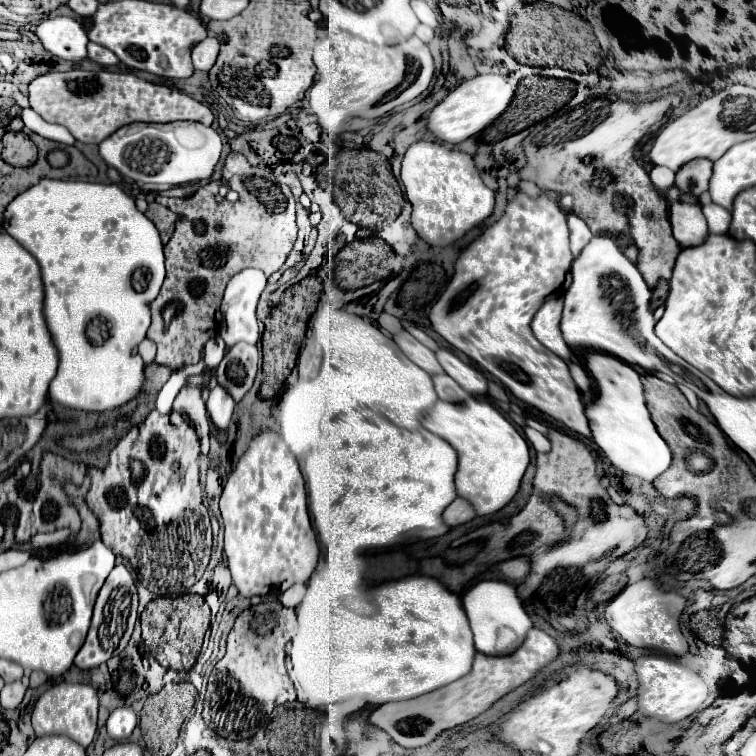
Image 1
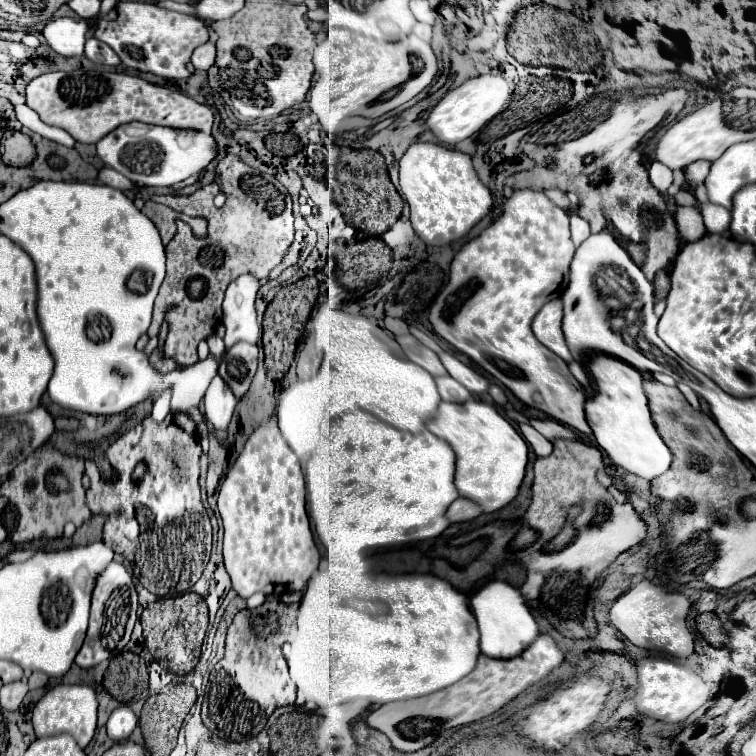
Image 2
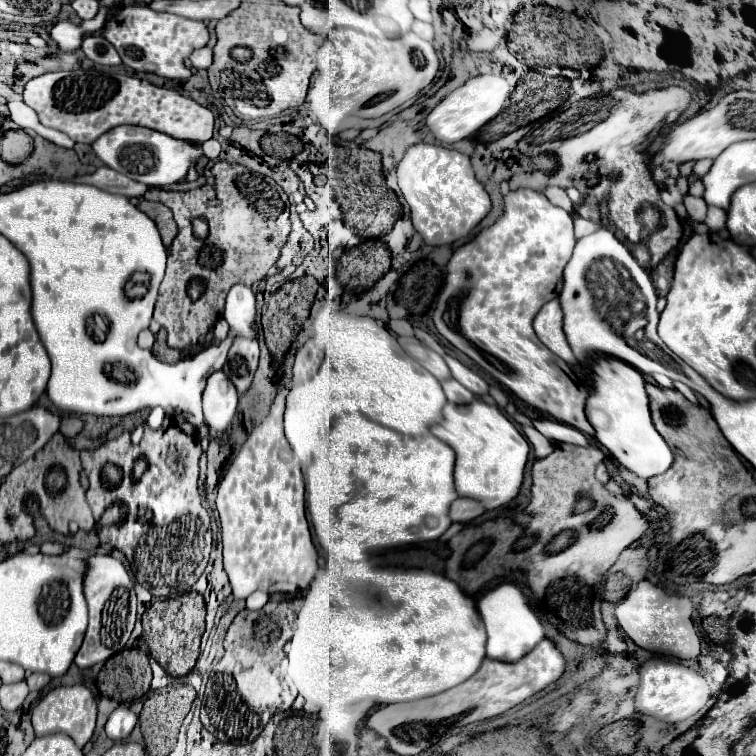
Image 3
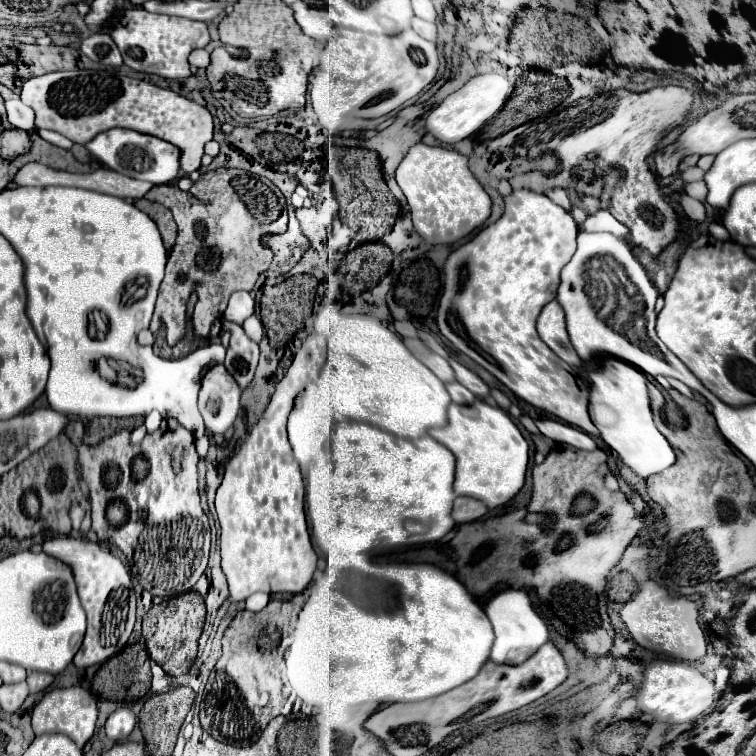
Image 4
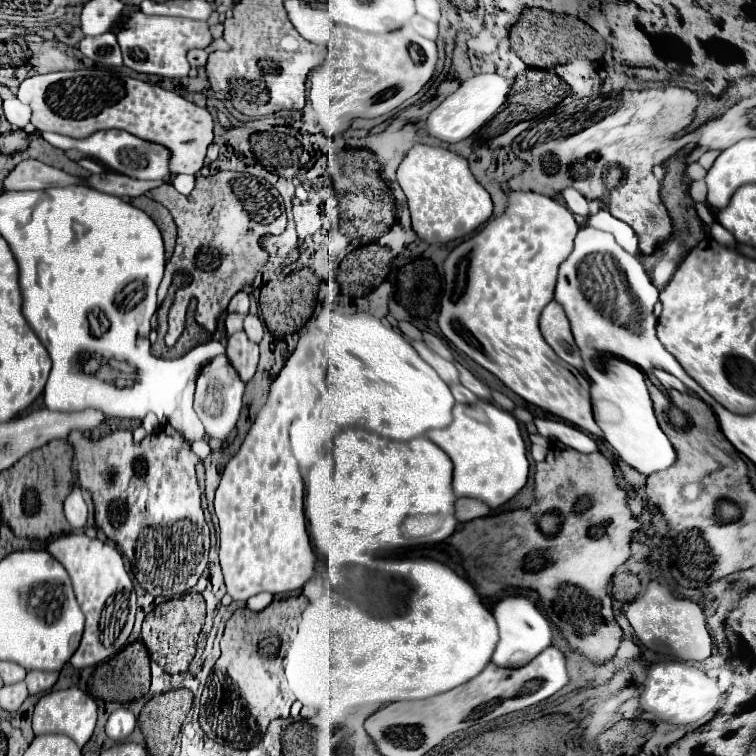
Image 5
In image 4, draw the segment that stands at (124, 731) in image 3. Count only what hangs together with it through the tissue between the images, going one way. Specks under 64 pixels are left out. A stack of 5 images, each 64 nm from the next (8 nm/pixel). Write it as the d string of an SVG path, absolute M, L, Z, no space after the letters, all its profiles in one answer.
M122 706L118 710L114 710L108 720L106 720L106 736L112 738L114 742L118 740L126 740L130 736L130 732L136 726L136 716L130 708Z

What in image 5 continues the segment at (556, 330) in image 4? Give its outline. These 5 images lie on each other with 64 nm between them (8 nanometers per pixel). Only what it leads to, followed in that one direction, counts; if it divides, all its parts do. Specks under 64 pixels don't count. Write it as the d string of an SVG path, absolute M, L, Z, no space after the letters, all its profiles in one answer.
M552 300L540 316L540 332L544 336L544 340L552 346L552 350L570 366L574 366L576 370L582 370L582 358L580 352L574 344L572 332L570 332L570 324L568 318L562 310L562 306Z

